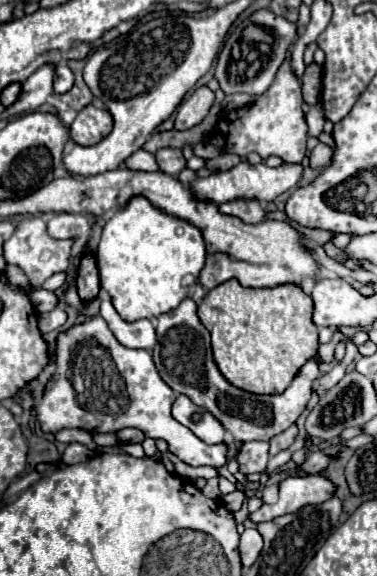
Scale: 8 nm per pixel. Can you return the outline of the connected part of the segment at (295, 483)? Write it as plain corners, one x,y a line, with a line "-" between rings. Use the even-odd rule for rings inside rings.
322,475
286,477
280,483
280,499
274,505
262,505
258,511
248,513
252,523
274,521
276,517
296,513
308,505
320,505
336,493
336,485

